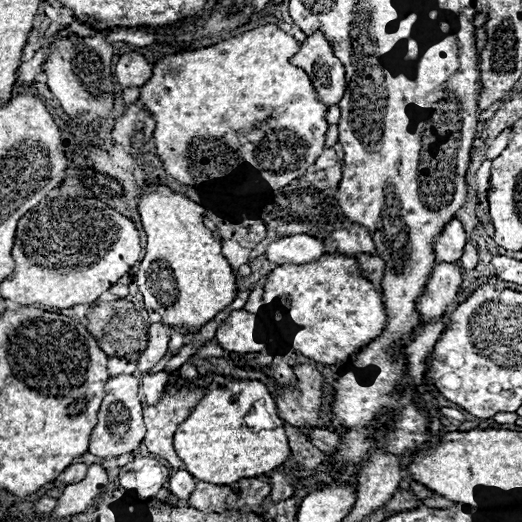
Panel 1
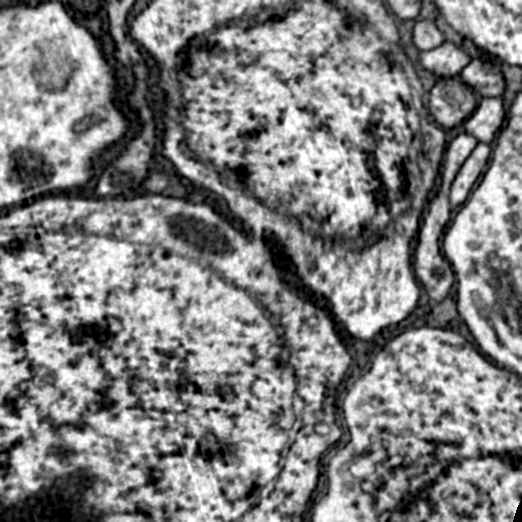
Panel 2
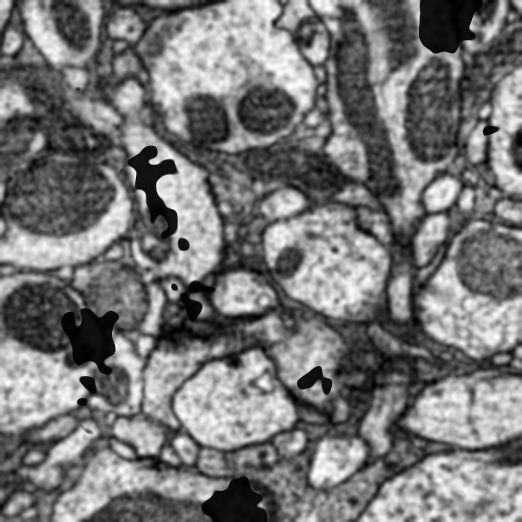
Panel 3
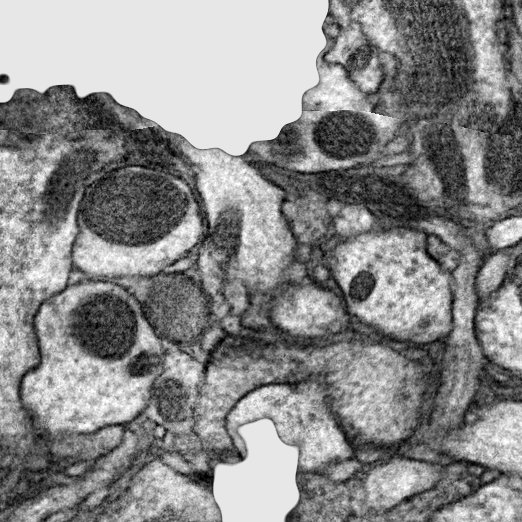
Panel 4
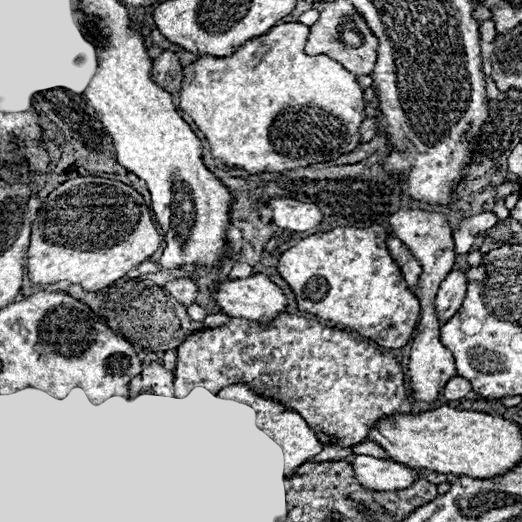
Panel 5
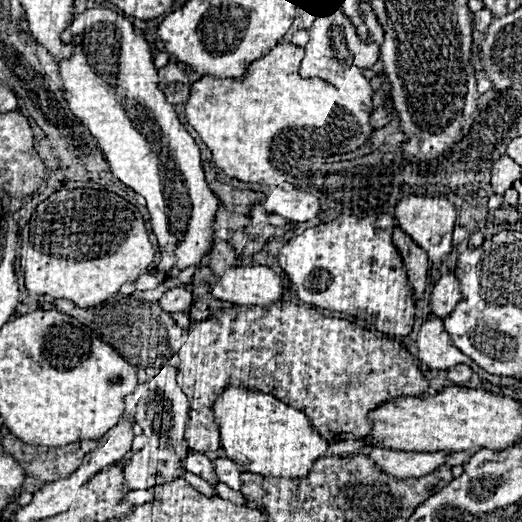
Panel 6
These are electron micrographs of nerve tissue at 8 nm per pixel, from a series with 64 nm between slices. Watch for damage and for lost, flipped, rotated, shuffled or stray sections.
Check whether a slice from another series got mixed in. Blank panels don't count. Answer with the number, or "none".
2

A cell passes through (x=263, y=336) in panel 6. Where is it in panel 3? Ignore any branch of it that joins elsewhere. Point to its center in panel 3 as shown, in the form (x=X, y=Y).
(x=308, y=359)

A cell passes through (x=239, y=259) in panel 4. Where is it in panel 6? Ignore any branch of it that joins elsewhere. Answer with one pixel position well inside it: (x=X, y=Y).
(x=114, y=87)

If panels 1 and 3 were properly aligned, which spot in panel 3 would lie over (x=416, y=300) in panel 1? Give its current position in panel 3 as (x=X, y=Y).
(x=415, y=243)

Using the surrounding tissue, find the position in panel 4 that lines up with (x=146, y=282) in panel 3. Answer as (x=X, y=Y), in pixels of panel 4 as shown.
(x=209, y=297)

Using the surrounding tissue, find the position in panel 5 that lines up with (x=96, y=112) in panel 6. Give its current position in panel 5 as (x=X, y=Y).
(x=98, y=97)

